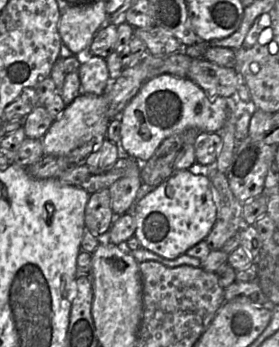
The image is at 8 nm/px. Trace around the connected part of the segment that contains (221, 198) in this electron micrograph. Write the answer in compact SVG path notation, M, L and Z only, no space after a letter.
M207 166L208 175L216 197L217 219L206 237L211 250L221 250L225 243L243 228L243 203L230 189L226 173L219 172L215 166Z

